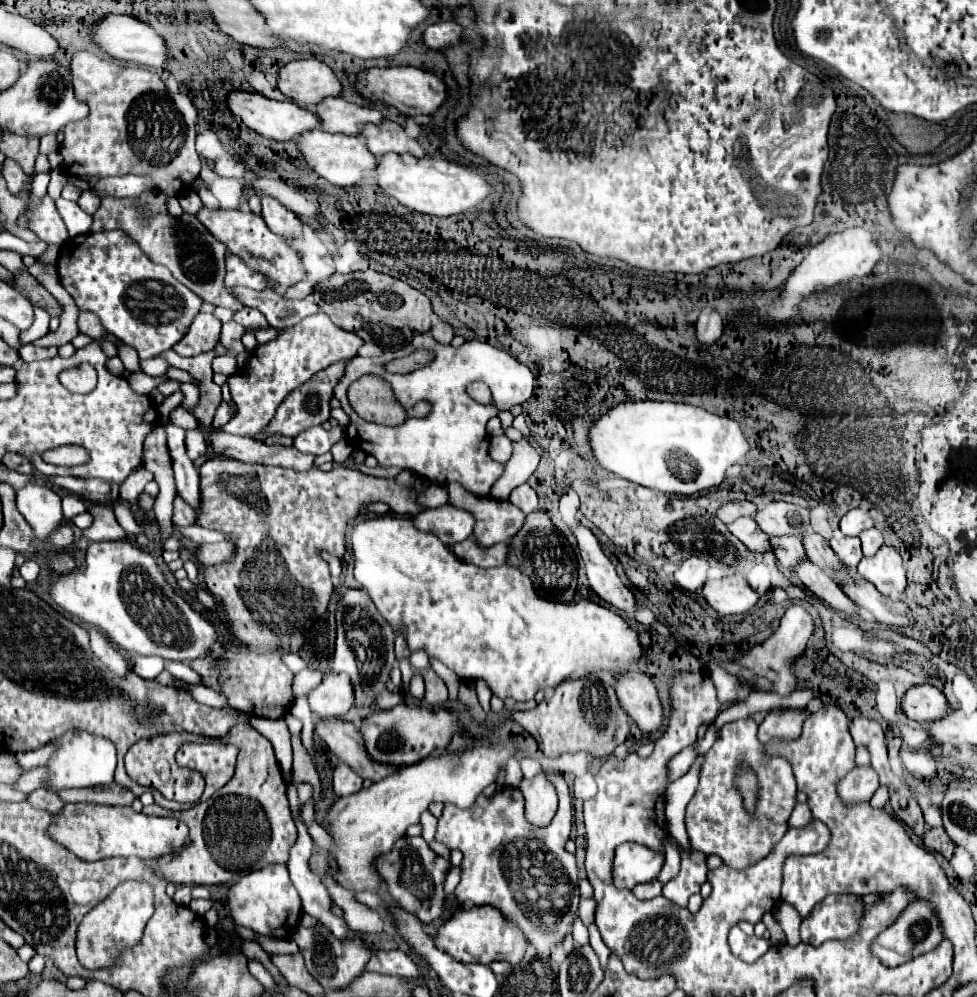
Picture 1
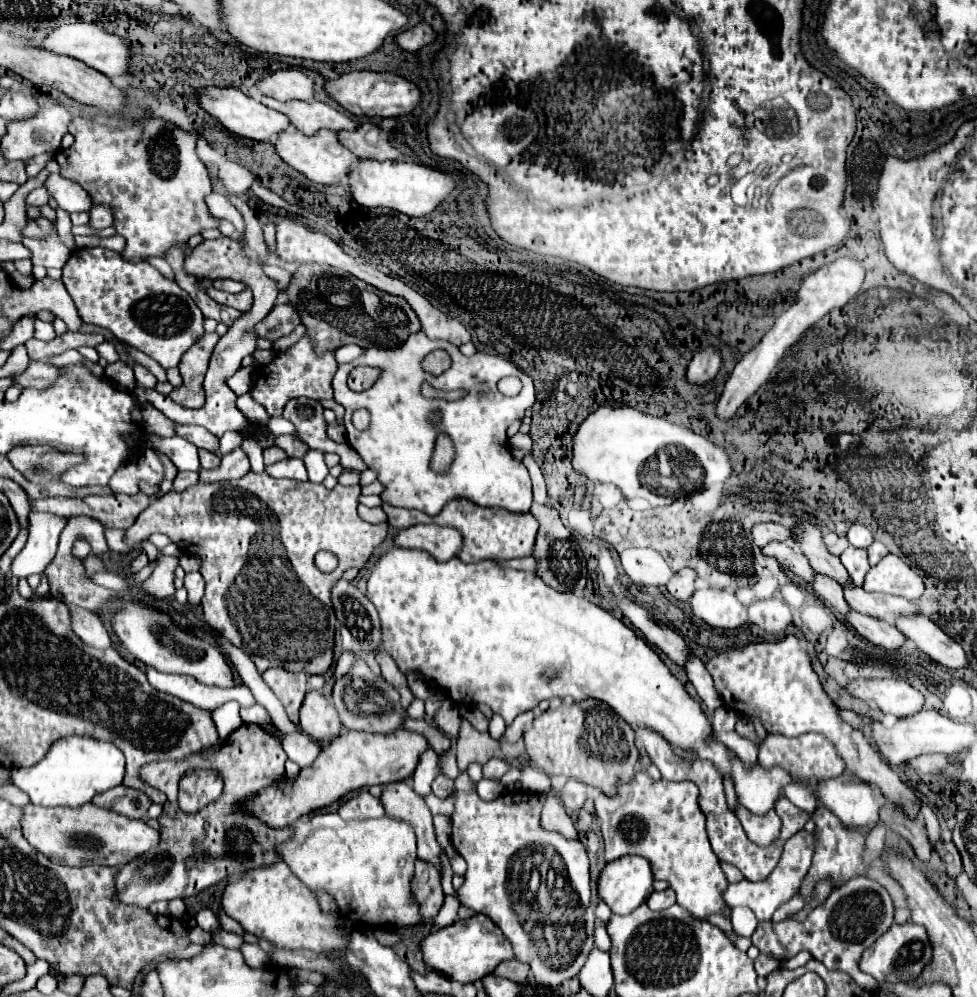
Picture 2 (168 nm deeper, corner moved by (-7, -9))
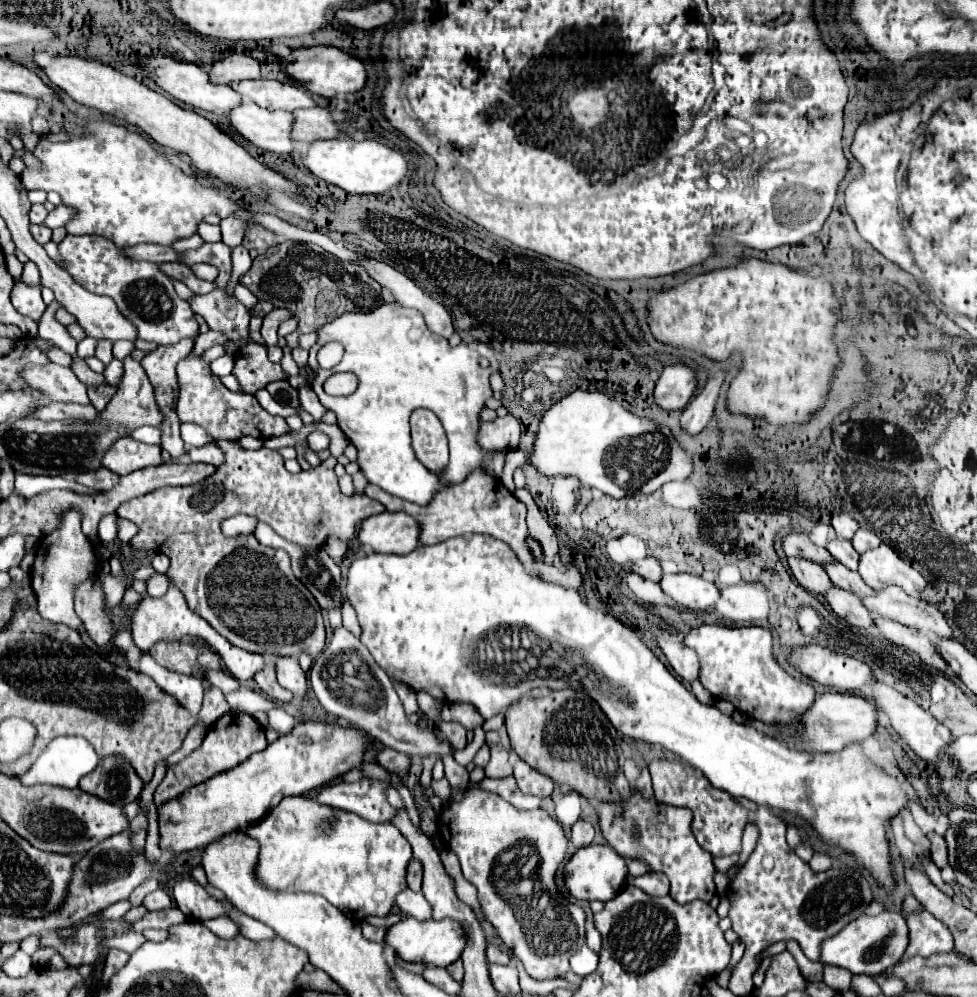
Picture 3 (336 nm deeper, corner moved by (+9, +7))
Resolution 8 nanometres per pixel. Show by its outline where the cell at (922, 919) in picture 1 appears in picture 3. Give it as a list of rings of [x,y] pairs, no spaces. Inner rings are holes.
[[[882,912],[878,916],[860,916],[842,932],[822,942],[822,964],[832,964],[850,970],[852,974],[880,974],[900,960],[908,946],[906,918],[898,912]]]

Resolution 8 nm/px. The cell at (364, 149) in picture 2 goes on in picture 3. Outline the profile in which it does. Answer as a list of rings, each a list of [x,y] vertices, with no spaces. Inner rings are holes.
[[[310,108],[310,110],[296,110],[296,124],[292,130],[292,138],[310,144],[316,140],[330,140],[342,134],[342,128],[332,116],[330,108]]]

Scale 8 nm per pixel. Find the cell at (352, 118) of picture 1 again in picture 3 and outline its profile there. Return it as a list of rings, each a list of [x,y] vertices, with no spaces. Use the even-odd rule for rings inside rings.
[[[244,80],[236,84],[236,92],[242,94],[244,100],[254,102],[266,110],[286,110],[294,112],[298,108],[314,108],[316,102],[312,96],[294,84],[282,84],[276,80]]]

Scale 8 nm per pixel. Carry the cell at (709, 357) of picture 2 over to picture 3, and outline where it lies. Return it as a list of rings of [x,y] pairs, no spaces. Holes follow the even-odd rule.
[[[666,364],[654,390],[656,404],[664,410],[682,410],[698,388],[696,370],[688,364]]]

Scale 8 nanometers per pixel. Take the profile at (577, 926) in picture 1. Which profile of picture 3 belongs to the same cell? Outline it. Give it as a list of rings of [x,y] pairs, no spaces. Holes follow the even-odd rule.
[[[588,946],[580,948],[580,952],[572,954],[572,964],[570,964],[572,972],[578,976],[588,976],[592,972],[596,972],[598,968],[598,954],[594,950],[590,950]]]

